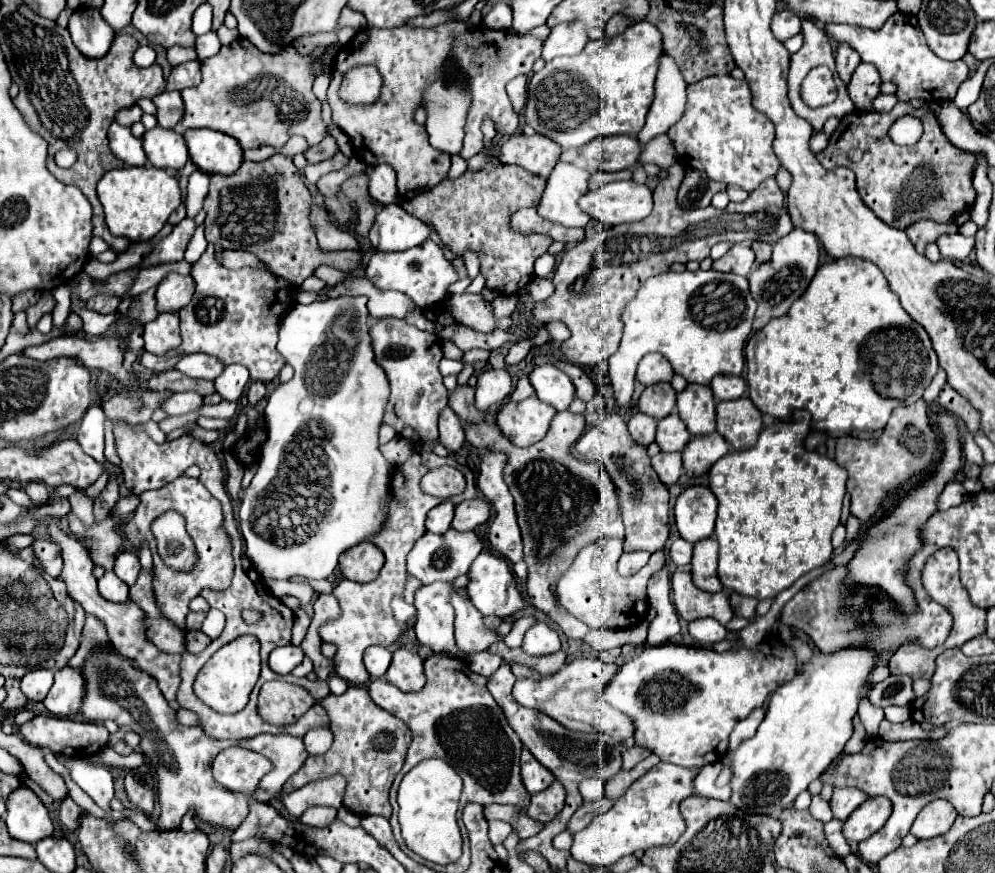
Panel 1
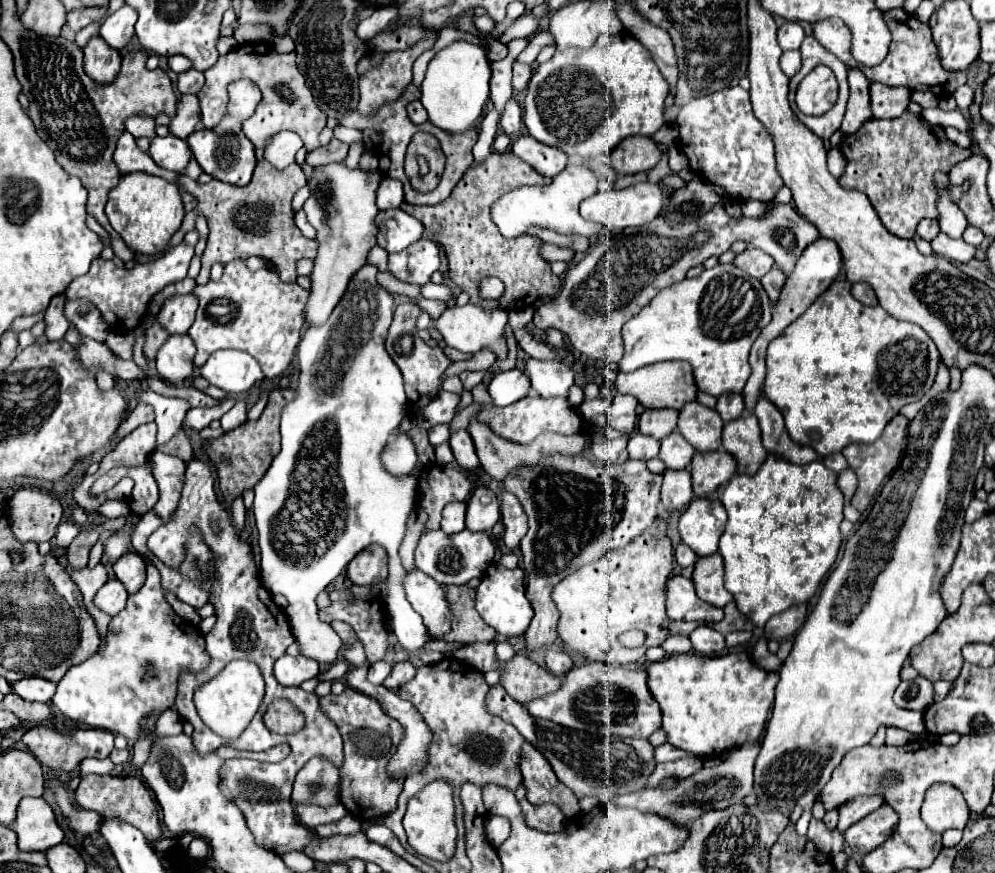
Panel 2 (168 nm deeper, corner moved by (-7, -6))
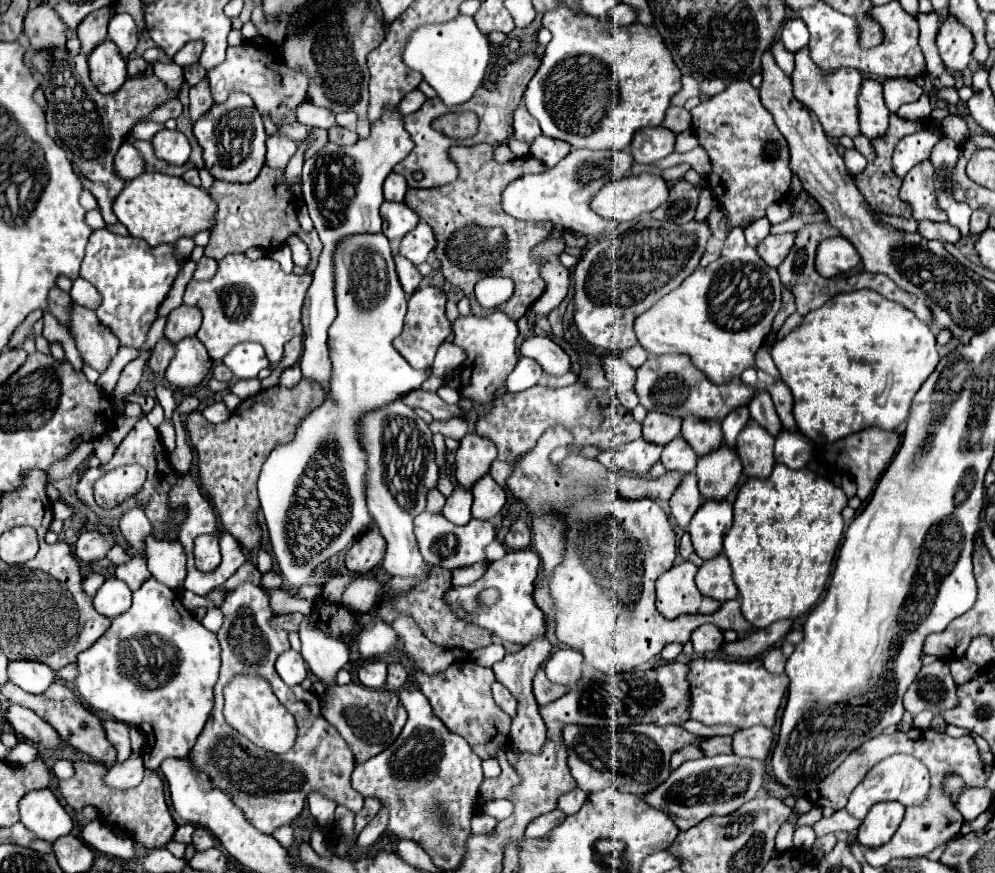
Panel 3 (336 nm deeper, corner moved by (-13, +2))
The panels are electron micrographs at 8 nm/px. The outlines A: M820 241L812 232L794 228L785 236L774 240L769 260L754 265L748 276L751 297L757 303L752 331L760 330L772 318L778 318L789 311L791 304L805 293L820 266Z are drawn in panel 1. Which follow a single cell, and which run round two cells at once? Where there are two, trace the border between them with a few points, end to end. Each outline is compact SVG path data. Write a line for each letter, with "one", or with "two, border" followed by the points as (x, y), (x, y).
A: one

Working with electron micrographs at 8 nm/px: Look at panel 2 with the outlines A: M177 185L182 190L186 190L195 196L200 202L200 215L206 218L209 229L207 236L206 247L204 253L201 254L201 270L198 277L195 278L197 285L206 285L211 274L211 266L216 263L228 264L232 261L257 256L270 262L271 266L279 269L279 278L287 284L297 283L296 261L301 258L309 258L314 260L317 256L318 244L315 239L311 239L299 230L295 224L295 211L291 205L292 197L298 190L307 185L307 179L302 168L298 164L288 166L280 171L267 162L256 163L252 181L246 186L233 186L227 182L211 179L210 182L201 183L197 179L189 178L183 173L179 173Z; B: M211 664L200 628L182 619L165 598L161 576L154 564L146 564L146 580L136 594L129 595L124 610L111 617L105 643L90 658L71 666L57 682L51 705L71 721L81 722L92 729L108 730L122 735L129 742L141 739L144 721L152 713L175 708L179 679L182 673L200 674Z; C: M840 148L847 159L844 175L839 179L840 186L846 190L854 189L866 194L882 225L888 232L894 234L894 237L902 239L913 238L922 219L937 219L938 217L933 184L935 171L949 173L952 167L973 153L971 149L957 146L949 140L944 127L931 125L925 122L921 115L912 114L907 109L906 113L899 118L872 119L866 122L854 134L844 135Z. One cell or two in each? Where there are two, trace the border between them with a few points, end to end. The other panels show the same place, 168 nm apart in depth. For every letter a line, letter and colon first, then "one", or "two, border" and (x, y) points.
A: one
B: one
C: one

